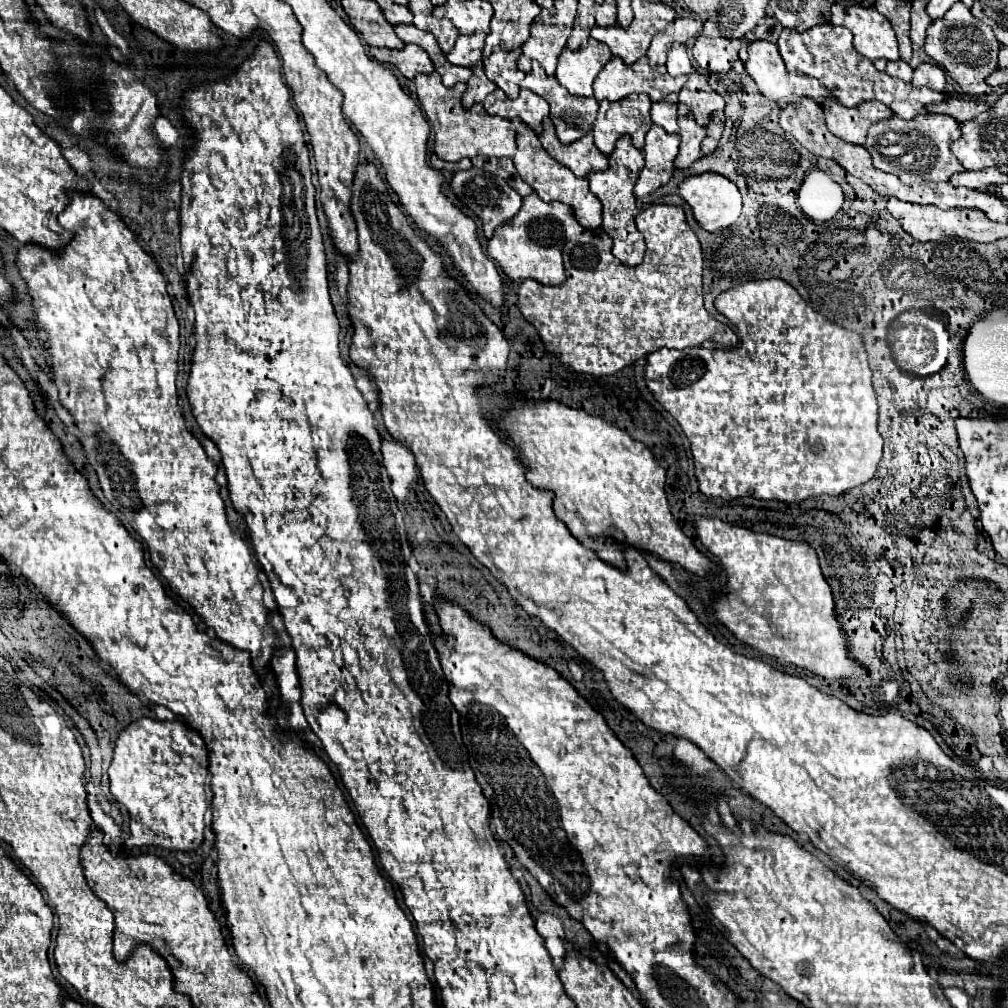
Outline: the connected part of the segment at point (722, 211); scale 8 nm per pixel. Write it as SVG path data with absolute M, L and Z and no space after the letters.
M696 174L696 176L688 176L680 182L678 186L678 194L692 206L694 210L694 218L698 220L698 224L708 230L708 232L720 232L728 226L732 226L742 210L742 196L740 190L736 188L734 182L730 182L728 178L720 176L720 174Z

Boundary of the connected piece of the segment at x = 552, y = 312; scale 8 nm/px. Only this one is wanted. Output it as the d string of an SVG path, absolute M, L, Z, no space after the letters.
M656 204L644 208L636 216L636 226L646 240L646 256L640 266L628 268L612 254L612 238L602 230L586 230L582 236L566 242L564 266L566 280L562 286L544 286L536 280L524 280L518 288L518 304L528 322L532 322L548 352L560 356L560 360L578 374L606 376L622 370L624 366L646 358L652 350L676 348L684 350L700 346L704 340L718 342L734 348L738 344L736 332L714 320L704 308L702 298L702 266L704 256L694 230L688 226L684 210L680 206Z

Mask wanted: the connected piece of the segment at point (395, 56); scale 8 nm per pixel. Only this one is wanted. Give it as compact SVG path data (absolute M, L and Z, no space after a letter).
M406 44L402 50L370 48L370 56L380 60L380 62L394 64L408 80L414 80L414 76L418 72L424 72L424 74L432 74L434 72L434 64L430 62L430 58L426 58L426 52L420 46Z

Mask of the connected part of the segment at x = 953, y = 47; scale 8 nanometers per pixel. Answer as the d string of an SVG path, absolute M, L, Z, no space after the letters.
M956 2L944 14L944 18L934 20L928 26L928 36L926 36L926 44L924 44L926 54L938 66L948 70L948 74L962 88L962 92L974 94L974 96L992 92L992 86L986 84L986 78L998 68L998 48L1000 48L1000 44L994 38L994 32L990 30L990 26L986 26L984 22L974 18L972 12L962 2Z

